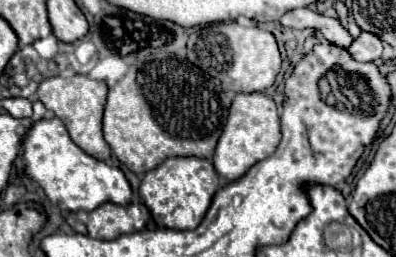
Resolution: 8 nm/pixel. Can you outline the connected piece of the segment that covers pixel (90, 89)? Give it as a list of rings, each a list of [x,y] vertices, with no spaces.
[[[74,75],[74,77],[50,77],[44,79],[38,87],[38,99],[44,103],[48,111],[52,111],[58,119],[64,121],[72,141],[92,155],[94,159],[108,161],[110,159],[110,147],[102,137],[102,113],[106,105],[108,85],[104,81],[94,81],[86,75]]]

